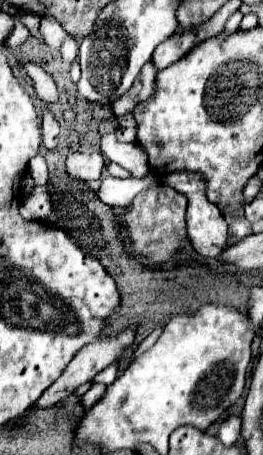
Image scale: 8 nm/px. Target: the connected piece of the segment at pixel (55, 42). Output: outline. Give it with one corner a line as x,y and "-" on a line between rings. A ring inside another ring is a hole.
51,16
41,18
39,30
41,30
41,36
45,38
45,44
49,44
51,48
61,48
61,44
69,38
69,34
63,30
63,26

